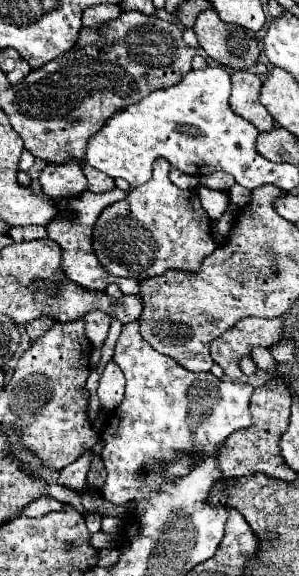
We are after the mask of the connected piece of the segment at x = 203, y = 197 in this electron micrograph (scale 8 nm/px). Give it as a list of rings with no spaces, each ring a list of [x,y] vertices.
[[[198,188],[200,202],[204,210],[210,214],[212,220],[218,220],[226,214],[226,208],[230,206],[230,196],[224,190],[210,190],[210,188]]]

